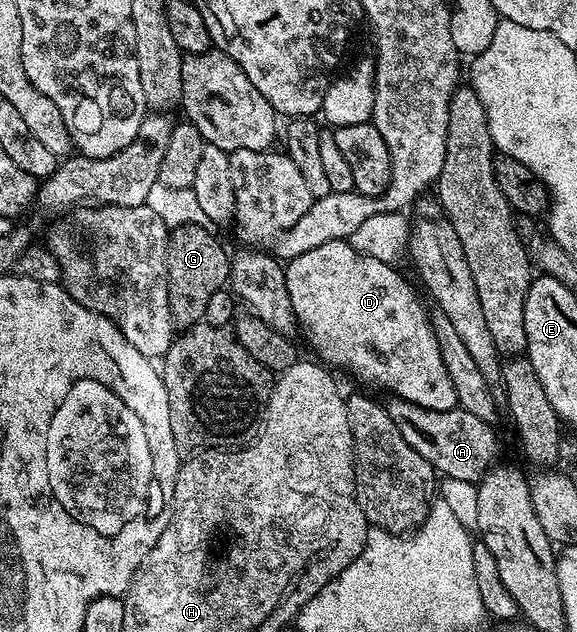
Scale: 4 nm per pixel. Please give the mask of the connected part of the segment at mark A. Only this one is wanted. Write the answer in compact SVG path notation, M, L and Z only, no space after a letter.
M391 397L388 400L385 403L387 412L405 441L409 442L425 461L429 461L440 476L445 475L455 481L474 484L496 462L499 443L493 431L495 429L492 424L474 416L468 410L460 407L453 410L429 410L404 399Z

